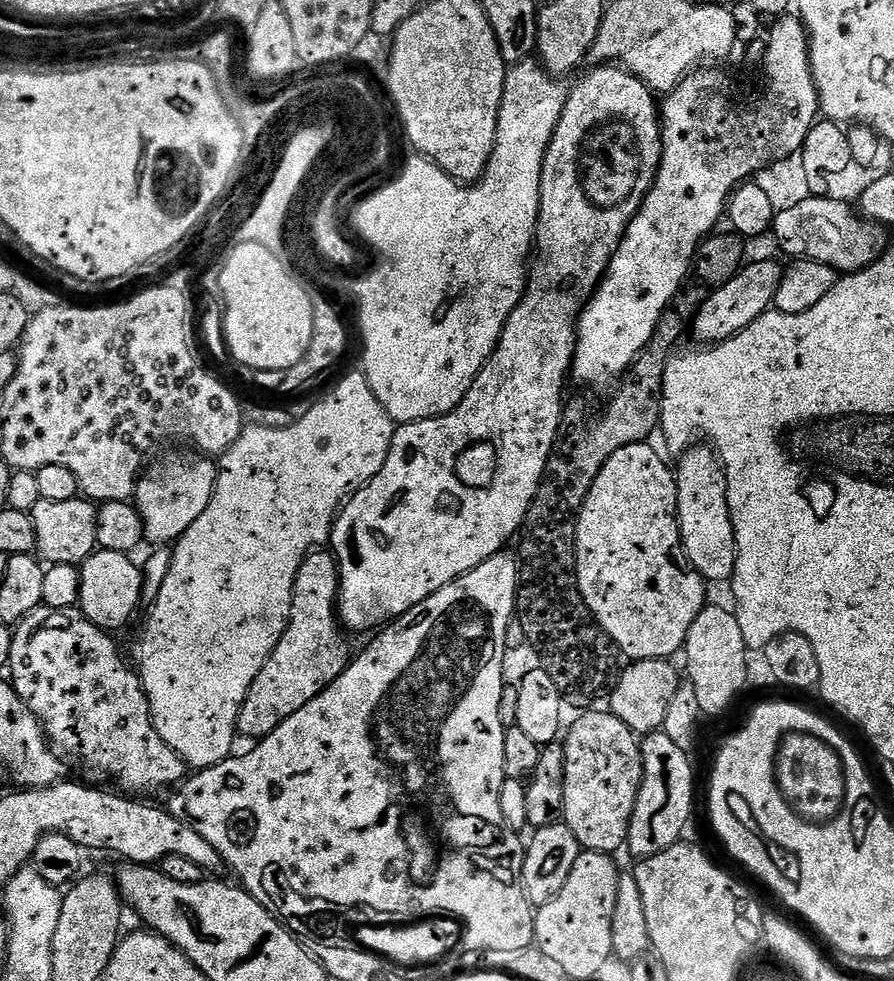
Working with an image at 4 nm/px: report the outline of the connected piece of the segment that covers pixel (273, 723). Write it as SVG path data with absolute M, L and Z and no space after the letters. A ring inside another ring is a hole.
M313 550L304 557L294 578L292 609L288 625L270 658L258 670L258 678L248 691L248 697L238 714L237 733L259 742L269 736L290 714L302 710L306 702L318 698L330 682L334 682L348 668L350 653L345 629L338 615L340 573L336 557L328 550Z

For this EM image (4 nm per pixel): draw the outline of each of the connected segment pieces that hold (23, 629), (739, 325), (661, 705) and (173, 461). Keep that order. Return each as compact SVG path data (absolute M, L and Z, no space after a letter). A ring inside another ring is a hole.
M39 606L32 612L26 614L24 618L15 625L12 637L14 638L14 646L10 650L10 662L8 668L12 677L10 683L13 690L18 694L18 698L25 704L35 716L40 719L40 724L44 728L44 735L61 753L69 752L90 775L93 781L104 782L100 780L113 780L115 787L124 794L144 794L140 792L156 792L159 788L175 789L177 785L185 779L186 765L183 758L174 750L170 750L170 746L166 746L166 742L162 742L162 734L158 734L158 730L152 725L152 717L148 710L148 696L144 692L144 683L140 680L139 675L135 671L128 669L126 661L120 657L120 652L116 649L116 644L111 640L109 633L105 629L94 626L94 622L90 622L85 618L79 607L74 608L50 608L47 606Z
M756 260L753 264L752 261L745 263L737 276L730 278L726 286L712 293L712 297L697 310L695 319L690 324L691 331L696 331L696 336L700 339L697 341L711 346L746 330L746 326L753 324L763 312L773 307L781 275L782 264L776 260Z
M671 659L637 660L629 663L629 668L615 677L614 687L611 689L613 692L610 710L631 732L647 734L663 729L666 710L670 710L677 703L676 695L680 692L680 680L682 684L681 669L679 672L672 663Z
M187 451L168 456L157 464L149 463L136 481L134 503L140 514L142 536L152 546L168 546L179 540L194 522L198 522L202 510L210 506L216 485L217 465L203 454Z

